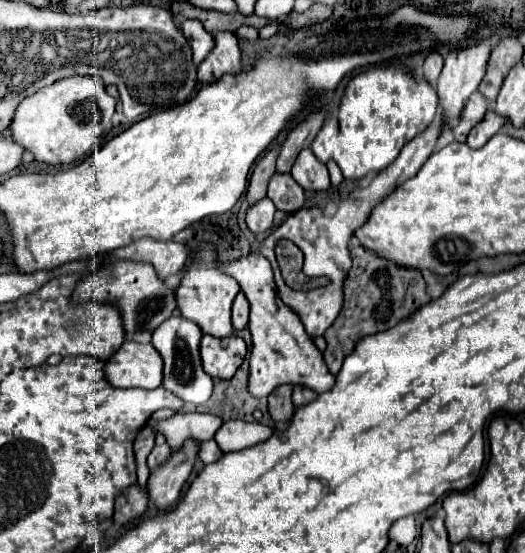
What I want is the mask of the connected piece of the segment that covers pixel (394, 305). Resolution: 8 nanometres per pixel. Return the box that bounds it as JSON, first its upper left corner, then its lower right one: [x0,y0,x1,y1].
[323,243,429,375]

